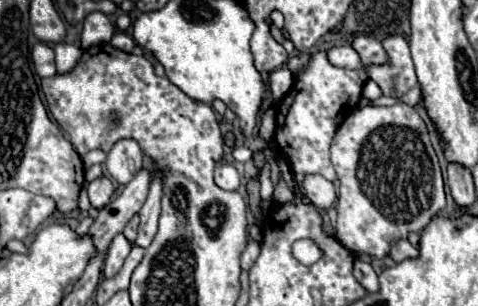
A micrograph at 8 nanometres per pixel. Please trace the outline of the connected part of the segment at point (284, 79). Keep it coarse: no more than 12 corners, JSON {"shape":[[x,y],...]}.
{"shape":[[287,67],[271,73],[273,99],[285,97],[291,89],[293,73]]}

